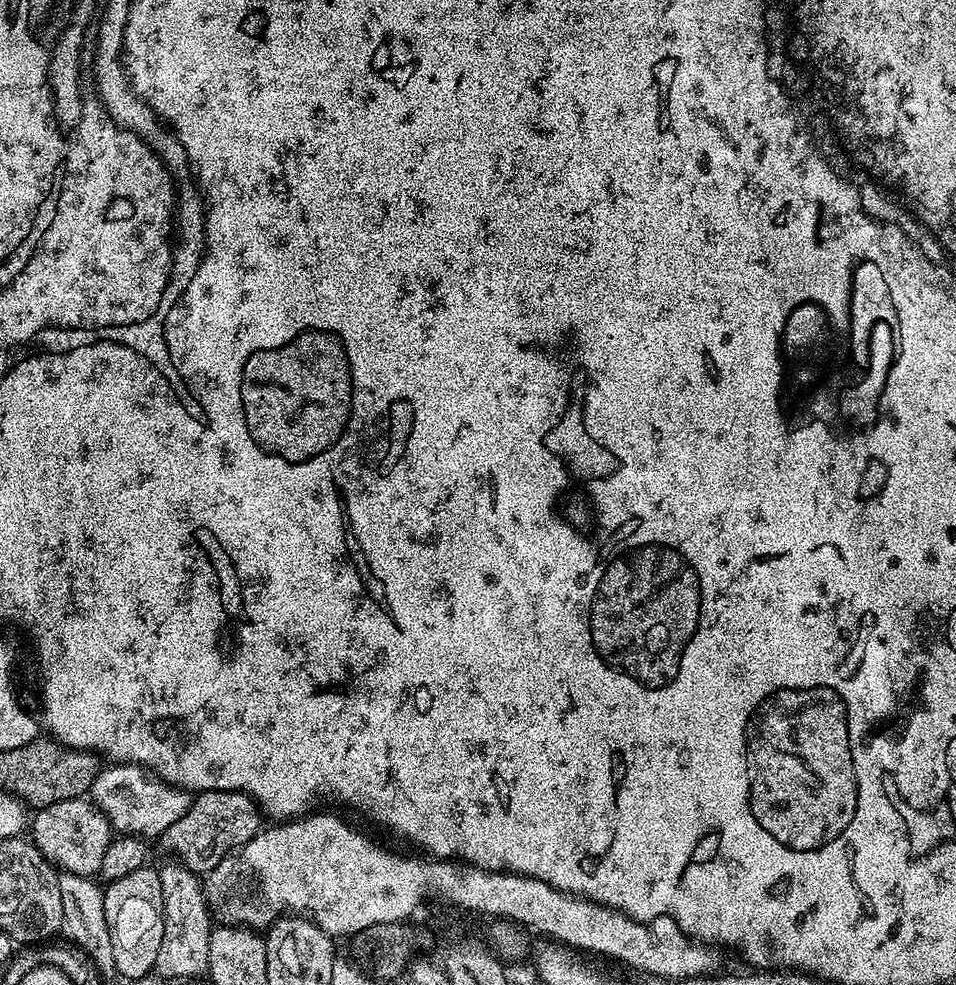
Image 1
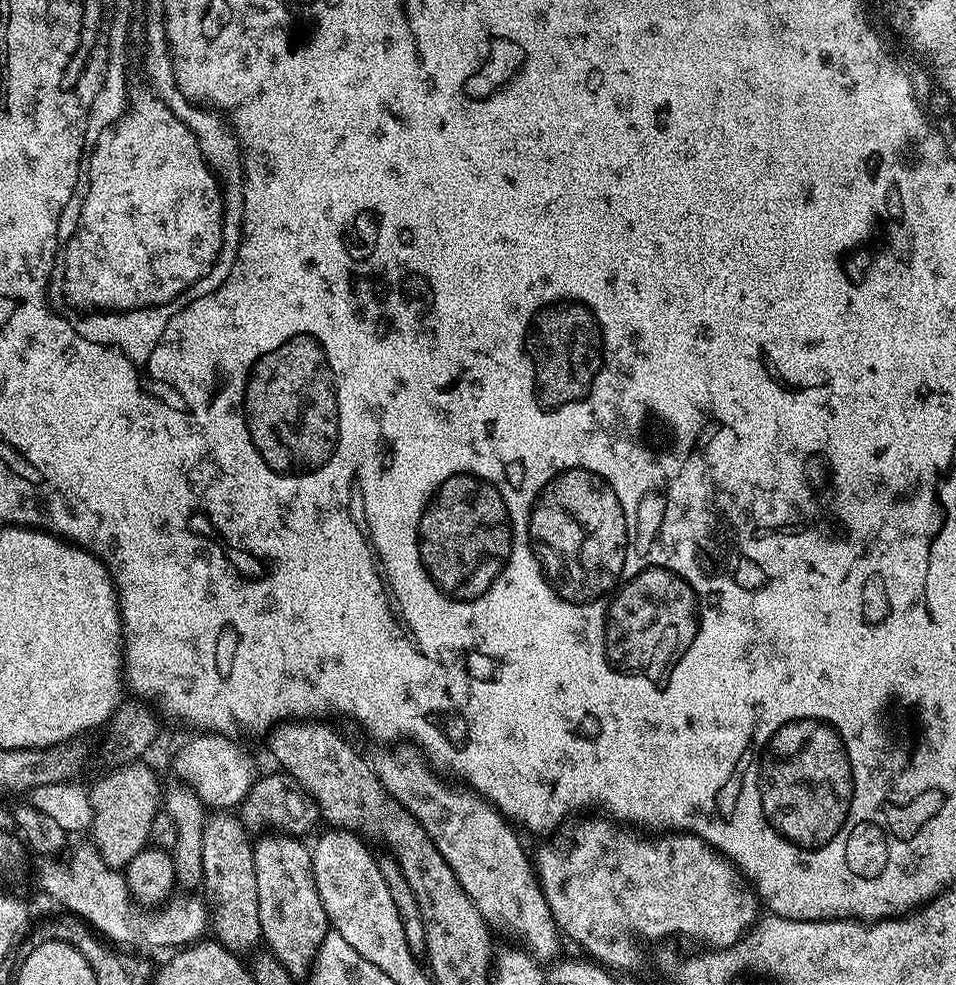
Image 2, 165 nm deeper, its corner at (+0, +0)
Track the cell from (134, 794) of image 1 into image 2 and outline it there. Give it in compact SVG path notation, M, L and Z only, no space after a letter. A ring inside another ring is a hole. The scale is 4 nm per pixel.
M219 734L196 735L200 736L194 737L176 756L176 772L180 775L177 777L192 789L205 809L235 809L258 778L255 762L235 744L235 739Z

